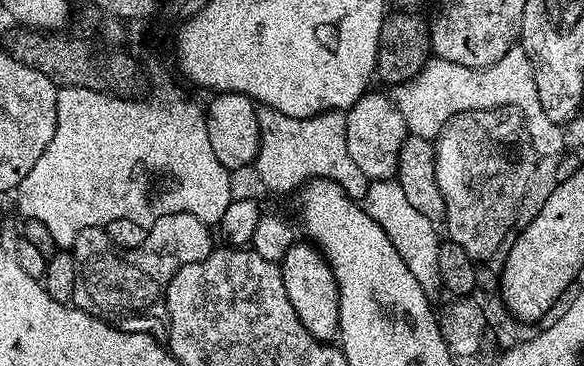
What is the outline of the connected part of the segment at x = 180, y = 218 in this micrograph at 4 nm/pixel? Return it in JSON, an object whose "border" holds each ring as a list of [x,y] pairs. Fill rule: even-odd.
{"border":[[[171,211],[168,215],[161,215],[151,224],[147,237],[143,245],[139,245],[139,249],[121,251],[109,240],[104,227],[83,229],[83,233],[75,237],[71,248],[75,261],[75,293],[72,306],[102,319],[104,323],[110,323],[121,331],[143,333],[152,335],[158,341],[164,340],[169,333],[169,314],[165,304],[167,285],[180,267],[195,261],[203,261],[215,250],[213,235],[209,231],[212,231],[210,224],[199,221],[199,217],[186,211]]]}

